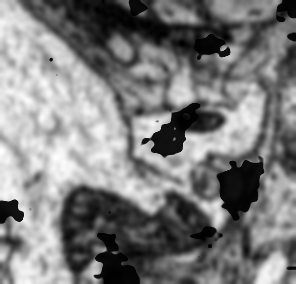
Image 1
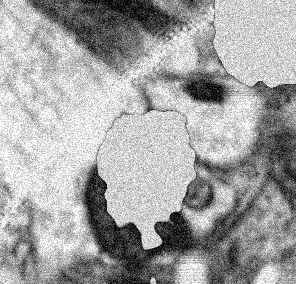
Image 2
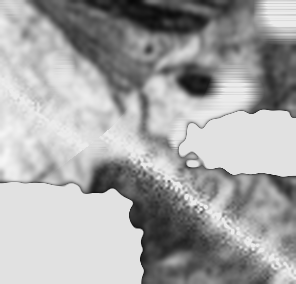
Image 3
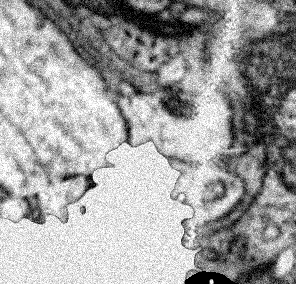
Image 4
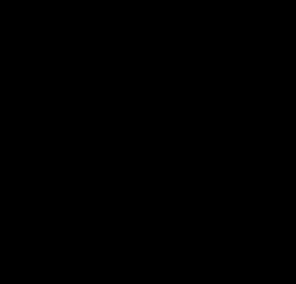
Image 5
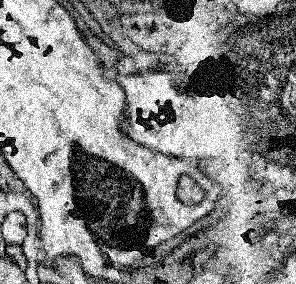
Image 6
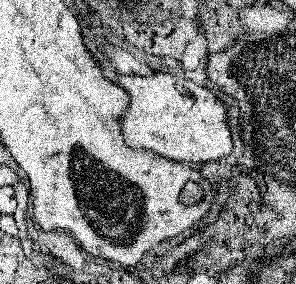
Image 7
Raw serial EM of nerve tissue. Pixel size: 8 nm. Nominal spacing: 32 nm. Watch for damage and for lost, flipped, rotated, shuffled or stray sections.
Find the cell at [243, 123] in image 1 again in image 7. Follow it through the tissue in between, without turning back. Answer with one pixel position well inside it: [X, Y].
[187, 124]

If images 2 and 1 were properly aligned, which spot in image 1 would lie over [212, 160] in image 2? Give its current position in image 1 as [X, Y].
[221, 151]

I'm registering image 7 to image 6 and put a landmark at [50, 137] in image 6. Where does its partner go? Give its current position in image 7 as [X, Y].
[51, 140]

